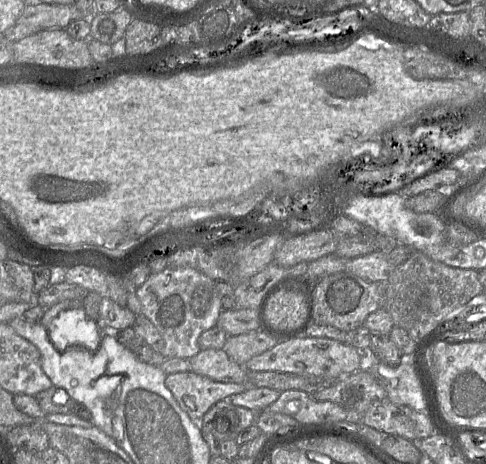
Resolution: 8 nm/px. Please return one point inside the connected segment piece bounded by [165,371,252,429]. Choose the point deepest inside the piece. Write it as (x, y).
(195, 394)

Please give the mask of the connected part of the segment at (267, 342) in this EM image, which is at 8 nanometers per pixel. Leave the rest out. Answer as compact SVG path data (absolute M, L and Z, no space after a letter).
M258 329L246 334L228 336L222 349L236 364L244 366L251 358L273 348L277 343L275 337Z

